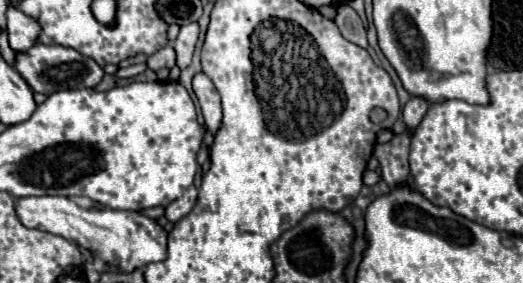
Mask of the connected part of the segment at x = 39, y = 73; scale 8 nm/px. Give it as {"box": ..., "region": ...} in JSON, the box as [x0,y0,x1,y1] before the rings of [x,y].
{"box":[16,43,104,95],"region":[[[38,43],[28,51],[28,55],[16,55],[16,71],[26,79],[26,83],[32,87],[32,91],[40,91],[46,95],[52,95],[62,89],[86,89],[96,87],[102,77],[104,69],[90,57],[80,55],[78,51],[62,45],[42,45]]]}

